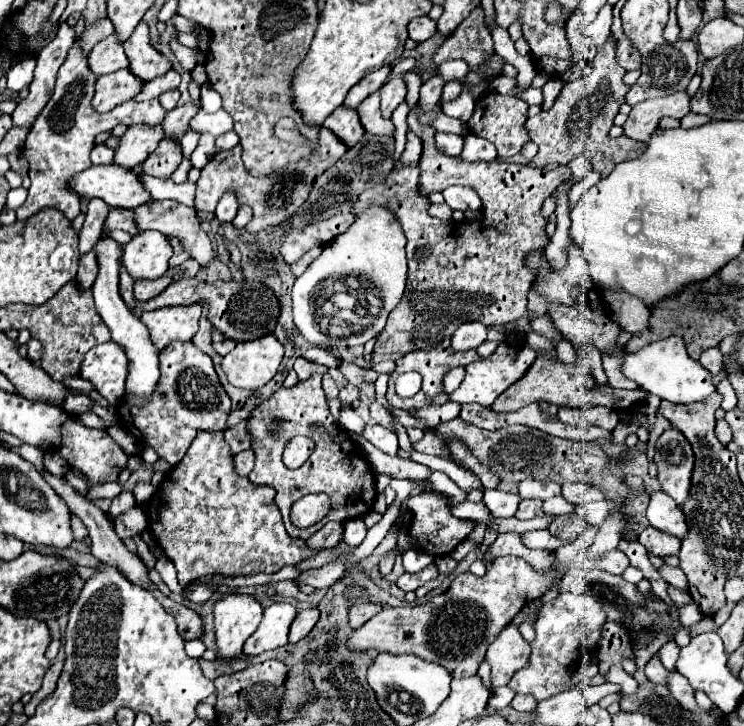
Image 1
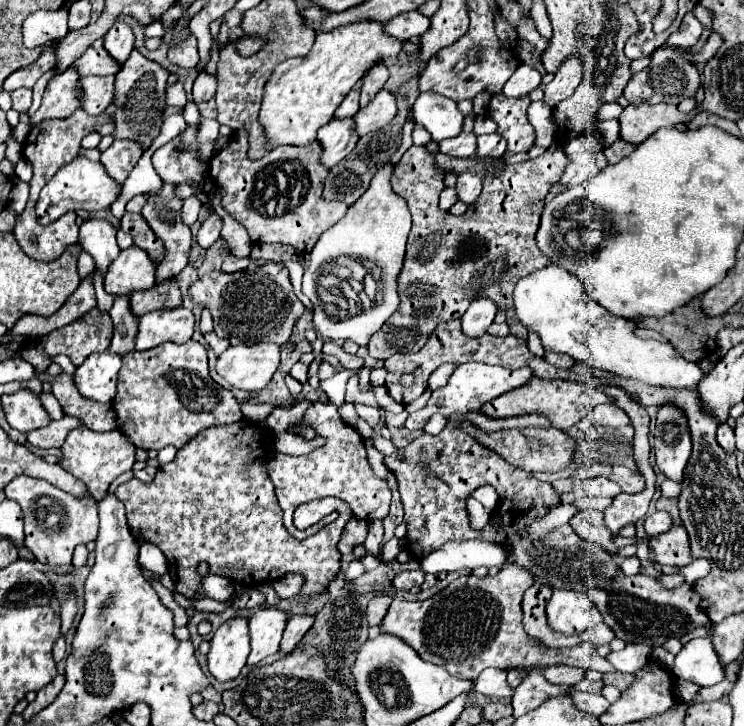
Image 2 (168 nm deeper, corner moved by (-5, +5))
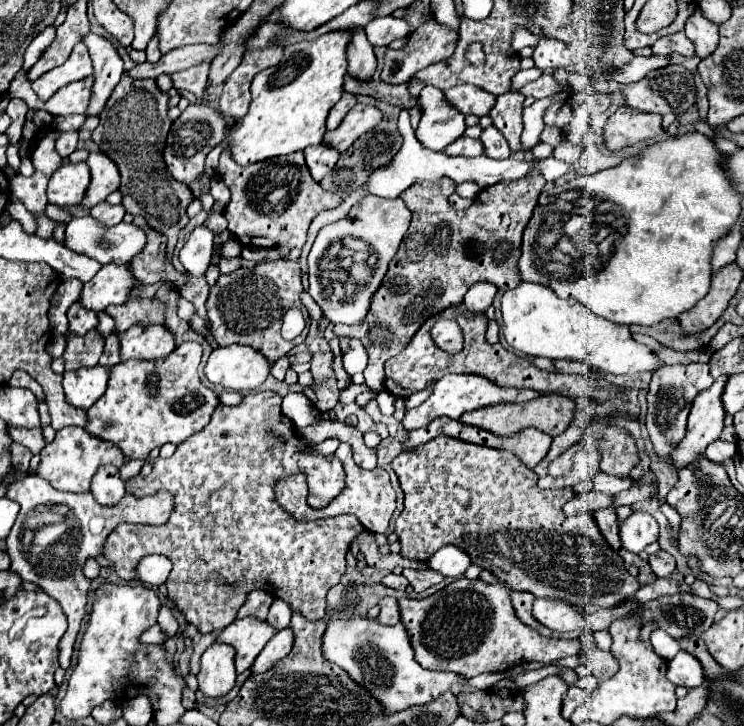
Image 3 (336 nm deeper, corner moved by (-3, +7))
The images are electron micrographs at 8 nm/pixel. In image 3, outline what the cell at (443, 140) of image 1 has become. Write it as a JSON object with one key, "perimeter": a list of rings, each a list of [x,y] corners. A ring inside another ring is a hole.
{"perimeter":[[[462,135],[460,139],[456,139],[454,143],[450,143],[446,149],[444,149],[446,155],[464,155],[464,157],[476,157],[476,155],[482,155],[484,153],[484,145],[480,139],[472,139],[472,137],[466,137]]]}

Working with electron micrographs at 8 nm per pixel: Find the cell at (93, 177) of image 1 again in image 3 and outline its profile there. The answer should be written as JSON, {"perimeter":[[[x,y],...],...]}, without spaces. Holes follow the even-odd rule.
{"perimeter":[[[68,163],[50,177],[48,183],[48,203],[58,205],[58,207],[68,207],[68,205],[78,205],[90,185],[90,169],[86,163]]]}

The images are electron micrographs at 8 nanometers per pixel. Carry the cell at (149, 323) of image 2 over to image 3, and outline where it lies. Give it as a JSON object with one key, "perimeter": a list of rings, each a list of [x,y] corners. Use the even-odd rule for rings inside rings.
{"perimeter":[[[134,325],[120,335],[120,361],[156,361],[174,349],[174,337],[164,325]]]}

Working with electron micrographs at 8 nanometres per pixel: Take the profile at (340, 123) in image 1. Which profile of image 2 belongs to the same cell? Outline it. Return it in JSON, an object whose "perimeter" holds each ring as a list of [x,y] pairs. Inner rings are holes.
{"perimeter":[[[352,117],[332,119],[318,131],[318,141],[322,143],[322,163],[332,169],[340,163],[358,143],[360,135],[356,135],[356,127],[352,127]]]}

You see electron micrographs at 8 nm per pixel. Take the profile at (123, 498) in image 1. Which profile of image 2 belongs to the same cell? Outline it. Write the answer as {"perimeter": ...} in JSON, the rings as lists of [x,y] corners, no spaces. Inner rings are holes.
{"perimeter":[[[250,421],[210,427],[186,443],[172,463],[158,467],[152,483],[134,477],[114,491],[126,507],[134,537],[162,549],[172,567],[170,573],[176,591],[188,599],[192,599],[198,589],[200,573],[196,567],[202,561],[208,563],[210,573],[234,579],[234,583],[242,583],[244,587],[276,581],[288,573],[302,573],[306,583],[300,597],[326,591],[340,569],[340,551],[336,545],[352,513],[340,513],[334,523],[304,541],[290,537],[266,473],[268,445],[272,441],[274,435],[270,431]]]}

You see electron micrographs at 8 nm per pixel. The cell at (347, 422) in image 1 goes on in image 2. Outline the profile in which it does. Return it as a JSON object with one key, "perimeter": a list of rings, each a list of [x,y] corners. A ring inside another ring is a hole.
{"perimeter":[[[346,370],[342,373],[336,373],[332,379],[326,379],[326,381],[320,381],[320,387],[326,391],[330,403],[334,403],[336,407],[342,407],[346,403],[344,399],[344,391],[346,391],[346,381],[348,377],[358,375],[359,370]]]}

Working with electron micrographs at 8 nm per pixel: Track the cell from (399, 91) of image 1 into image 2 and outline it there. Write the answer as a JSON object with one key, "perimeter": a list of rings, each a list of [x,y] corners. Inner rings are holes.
{"perimeter":[[[382,89],[374,99],[372,103],[368,103],[366,109],[360,109],[356,115],[354,115],[354,121],[356,121],[356,131],[360,135],[366,135],[370,131],[376,131],[384,125],[388,125],[394,115],[396,115],[398,107],[396,107],[396,97],[394,93]]]}

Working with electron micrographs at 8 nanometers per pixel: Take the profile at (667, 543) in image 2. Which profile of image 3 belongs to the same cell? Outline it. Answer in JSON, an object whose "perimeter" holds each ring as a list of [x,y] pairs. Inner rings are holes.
{"perimeter":[[[658,551],[658,553],[650,555],[648,563],[650,563],[656,577],[670,577],[674,573],[674,569],[676,569],[674,557],[670,553],[666,553],[666,551]]]}

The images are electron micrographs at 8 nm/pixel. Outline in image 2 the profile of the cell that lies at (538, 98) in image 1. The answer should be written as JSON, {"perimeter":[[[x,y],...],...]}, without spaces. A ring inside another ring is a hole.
{"perimeter":[[[518,65],[518,69],[514,71],[514,75],[506,81],[502,93],[506,97],[524,97],[530,95],[542,81],[542,75],[532,69],[530,65]]]}

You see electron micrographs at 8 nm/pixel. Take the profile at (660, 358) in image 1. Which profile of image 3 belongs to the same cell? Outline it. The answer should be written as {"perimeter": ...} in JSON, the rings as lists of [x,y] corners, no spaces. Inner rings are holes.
{"perimeter":[[[520,283],[502,297],[502,335],[510,347],[534,357],[584,361],[594,369],[616,375],[650,373],[658,363],[658,355],[646,345],[632,339],[626,325],[616,325],[596,317],[574,299],[558,299],[554,291],[534,283]]]}

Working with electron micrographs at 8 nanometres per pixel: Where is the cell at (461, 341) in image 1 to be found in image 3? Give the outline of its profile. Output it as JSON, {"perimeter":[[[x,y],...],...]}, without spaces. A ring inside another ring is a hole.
{"perimeter":[[[480,281],[480,283],[476,283],[474,287],[468,289],[468,293],[464,295],[464,305],[470,311],[484,313],[492,305],[492,299],[494,299],[496,291],[498,291],[496,285],[488,283],[488,281]]]}

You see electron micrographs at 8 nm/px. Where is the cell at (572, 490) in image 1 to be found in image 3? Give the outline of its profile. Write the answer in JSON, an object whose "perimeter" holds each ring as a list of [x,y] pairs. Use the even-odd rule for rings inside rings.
{"perimeter":[[[598,473],[594,477],[594,489],[610,493],[610,495],[618,495],[620,491],[630,489],[630,487],[632,487],[632,477],[614,477],[606,473]]]}

